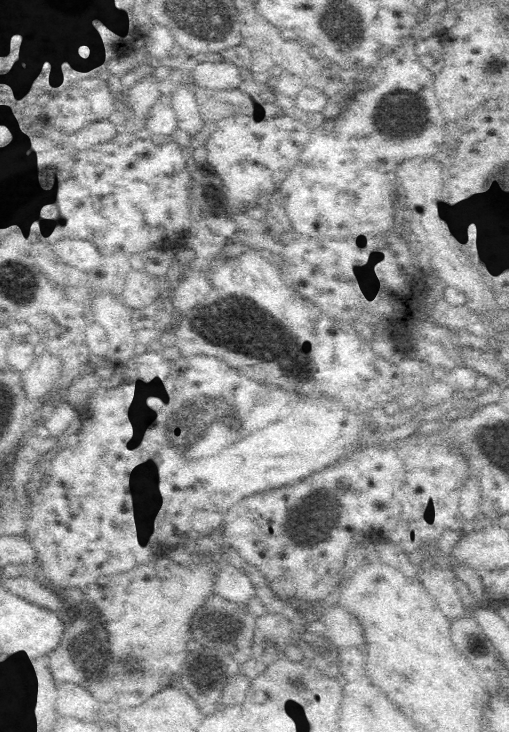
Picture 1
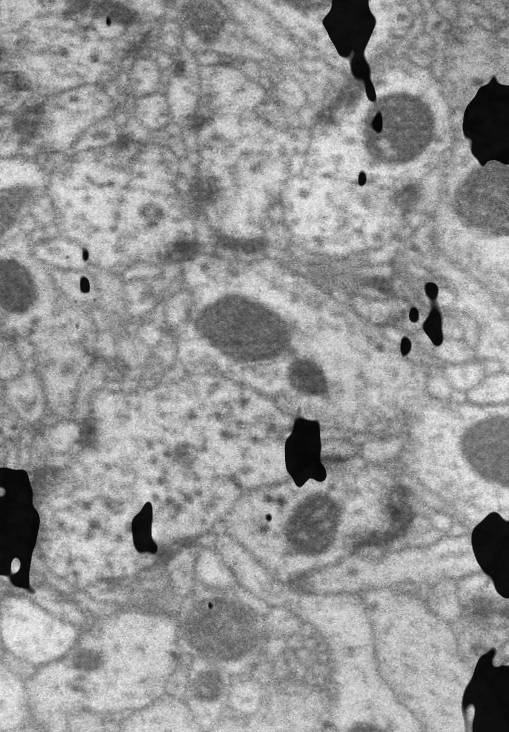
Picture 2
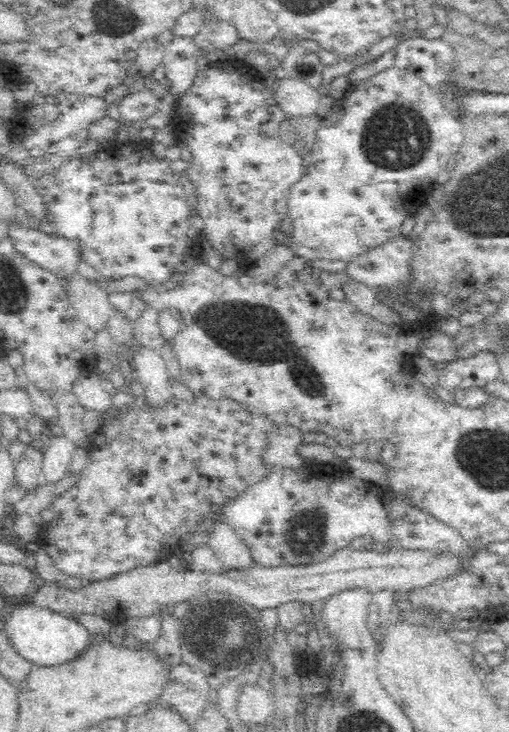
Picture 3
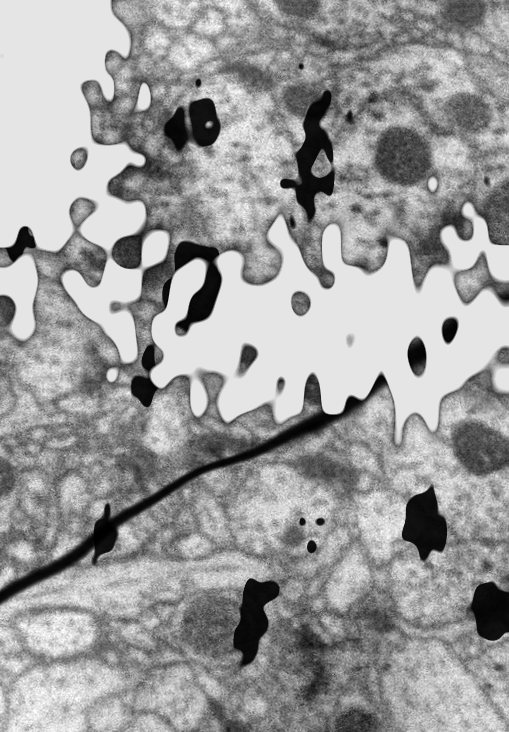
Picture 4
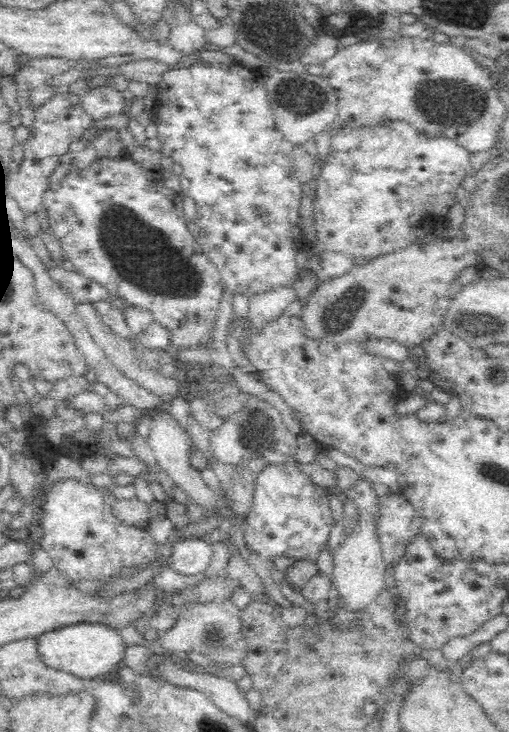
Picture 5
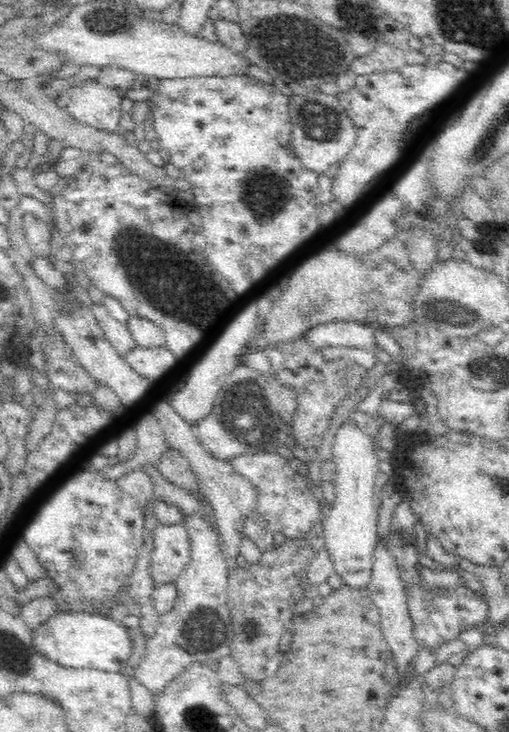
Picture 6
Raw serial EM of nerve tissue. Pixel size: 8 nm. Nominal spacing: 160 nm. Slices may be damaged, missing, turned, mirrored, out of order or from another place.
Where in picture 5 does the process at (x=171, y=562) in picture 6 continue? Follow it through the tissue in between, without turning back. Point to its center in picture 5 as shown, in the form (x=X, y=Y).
(x=191, y=557)

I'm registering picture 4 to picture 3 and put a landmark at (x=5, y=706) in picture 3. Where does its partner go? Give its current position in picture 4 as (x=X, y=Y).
(x=0, y=697)

